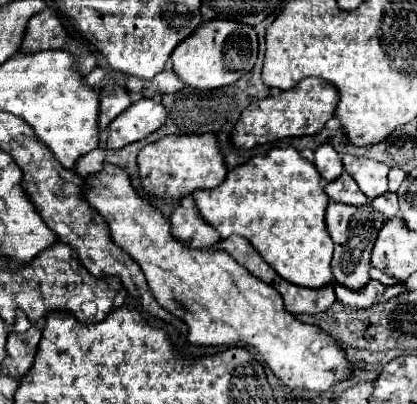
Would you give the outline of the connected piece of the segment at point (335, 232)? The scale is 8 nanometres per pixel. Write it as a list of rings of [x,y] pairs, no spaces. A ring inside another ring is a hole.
[[[331,202],[327,206],[325,224],[327,224],[327,230],[333,238],[333,242],[335,242],[335,254],[331,260],[333,280],[353,292],[363,290],[367,286],[367,282],[371,280],[369,278],[371,250],[377,240],[377,232],[383,226],[383,216],[377,210],[373,210],[371,202],[367,202],[365,206],[345,206],[345,204]]]

